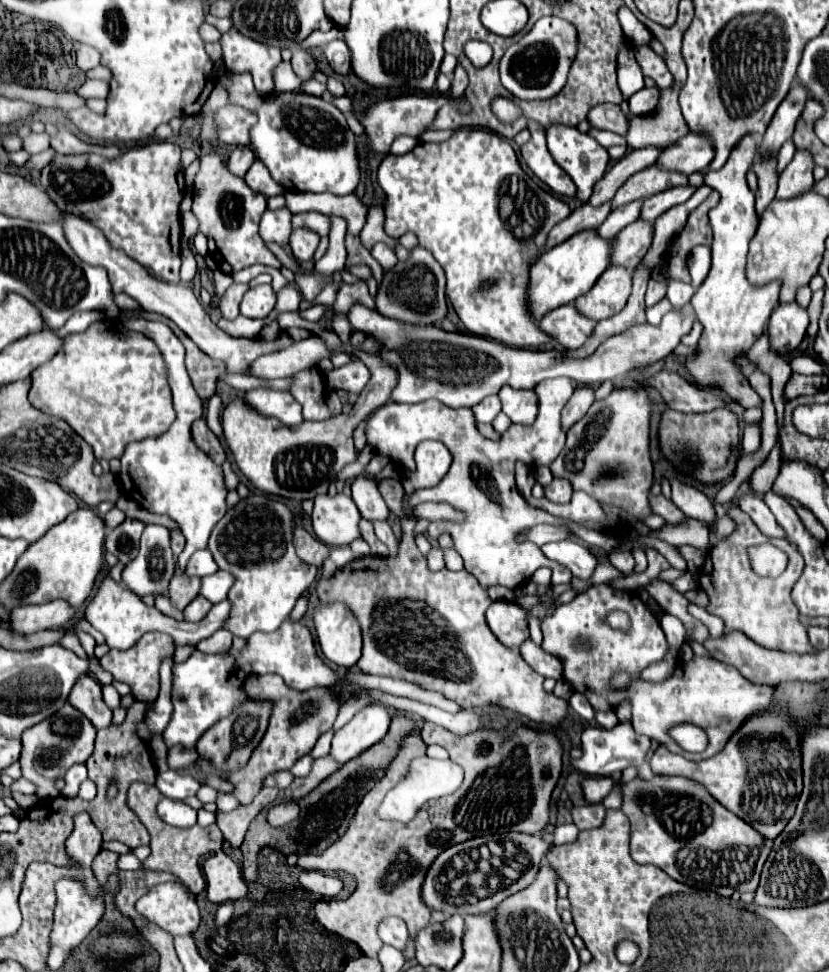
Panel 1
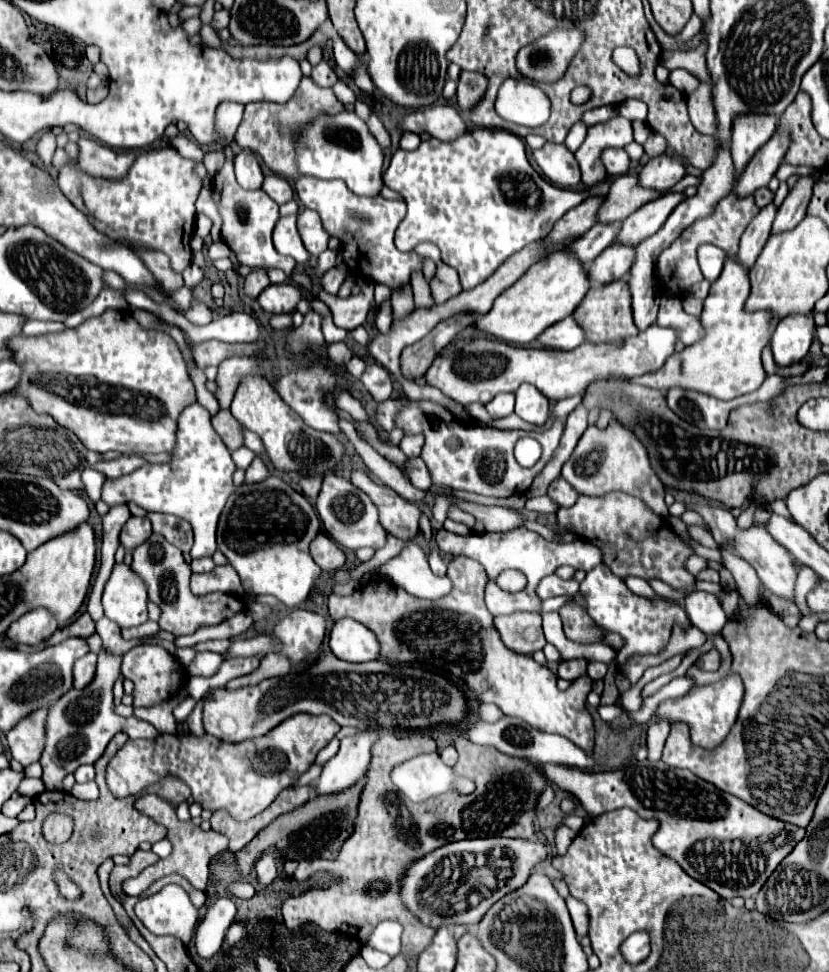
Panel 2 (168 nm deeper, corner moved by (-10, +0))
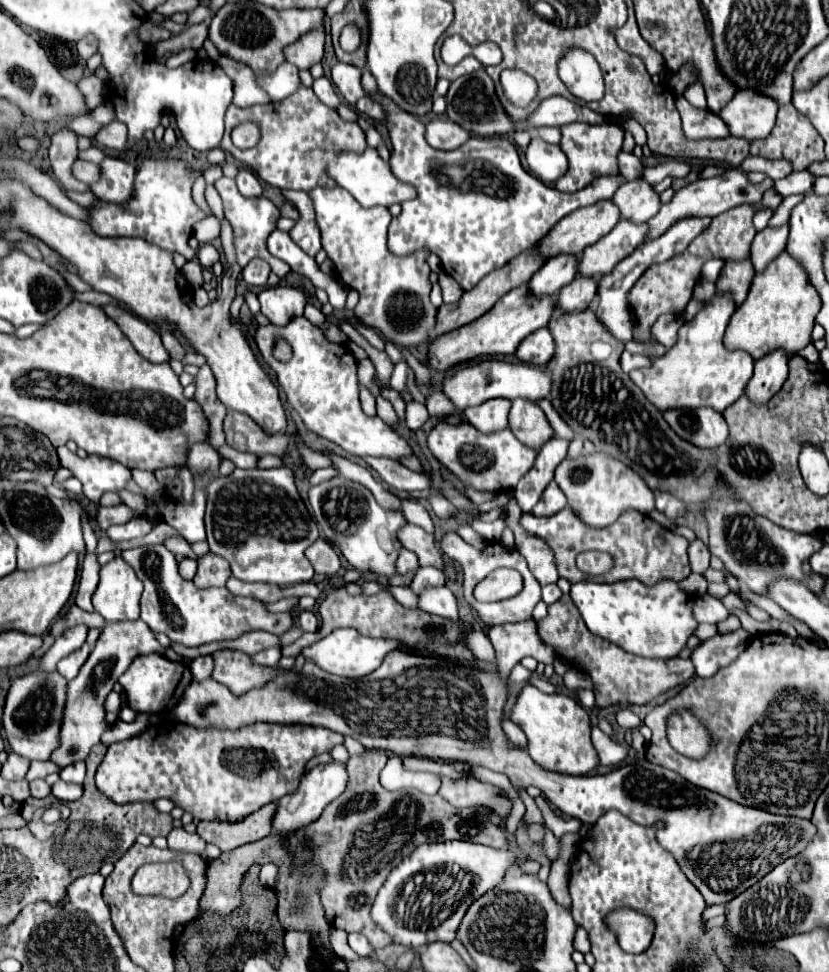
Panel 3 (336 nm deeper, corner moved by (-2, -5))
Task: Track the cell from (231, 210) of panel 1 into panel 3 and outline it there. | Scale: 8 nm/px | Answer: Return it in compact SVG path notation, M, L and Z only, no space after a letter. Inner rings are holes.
M225 176L215 182L215 188L217 188L217 192L219 192L221 200L223 200L225 218L231 222L231 226L233 226L233 230L235 230L237 264L243 268L243 266L247 266L253 258L263 258L263 260L267 260L267 262L271 264L271 270L273 270L279 278L283 278L283 276L289 272L289 264L285 264L283 260L271 256L269 250L267 250L267 238L269 238L269 234L275 230L277 220L281 218L277 206L275 206L271 200L263 198L263 196L259 196L259 198L245 198L245 196L241 196L241 192L237 190L235 180L225 178Z

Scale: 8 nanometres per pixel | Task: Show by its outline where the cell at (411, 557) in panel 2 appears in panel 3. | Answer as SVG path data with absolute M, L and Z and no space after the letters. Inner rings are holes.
M441 586L439 590L427 590L419 596L419 606L429 612L429 614L437 614L441 618L459 620L459 610L457 610L457 600L453 596L453 592L447 586Z

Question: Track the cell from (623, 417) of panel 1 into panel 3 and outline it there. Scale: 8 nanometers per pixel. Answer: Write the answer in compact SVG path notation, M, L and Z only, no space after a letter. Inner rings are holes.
M605 454L579 456L575 460L565 458L555 470L555 482L567 496L571 510L591 528L611 526L629 508L639 510L641 514L649 514L655 508L653 492L643 478L631 472L629 466L623 466L623 462L615 462Z

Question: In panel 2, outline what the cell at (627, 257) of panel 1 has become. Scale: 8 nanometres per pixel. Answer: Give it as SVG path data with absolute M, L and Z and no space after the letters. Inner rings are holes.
M609 245L591 265L589 277L595 285L603 285L615 279L621 279L629 273L631 265L635 263L635 247L633 245Z

